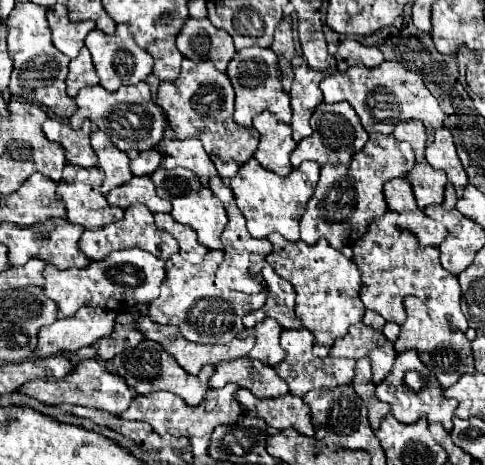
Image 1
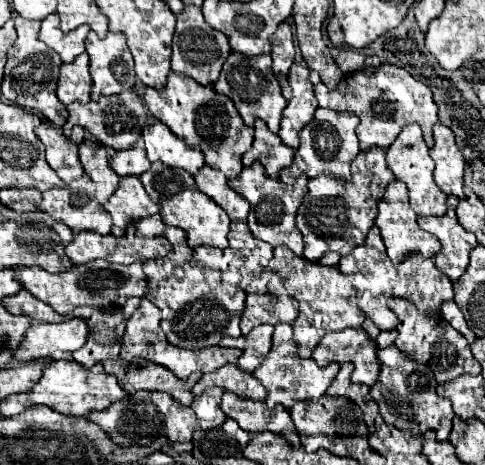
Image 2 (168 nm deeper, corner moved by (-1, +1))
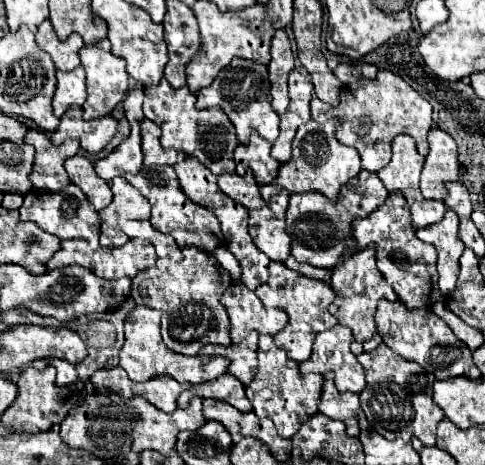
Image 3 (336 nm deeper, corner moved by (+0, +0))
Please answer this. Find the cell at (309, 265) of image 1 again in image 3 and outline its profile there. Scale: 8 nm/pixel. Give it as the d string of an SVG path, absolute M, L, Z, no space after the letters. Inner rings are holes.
M271 262L269 280L265 284L261 284L255 290L255 294L259 296L259 300L265 306L283 308L289 314L289 324L279 334L275 334L275 344L283 346L287 356L295 362L305 362L311 356L311 346L319 332L329 330L331 326L339 324L339 322L335 322L335 318L331 318L331 314L327 310L335 298L333 286L323 280L307 278L301 272L287 268L283 262Z

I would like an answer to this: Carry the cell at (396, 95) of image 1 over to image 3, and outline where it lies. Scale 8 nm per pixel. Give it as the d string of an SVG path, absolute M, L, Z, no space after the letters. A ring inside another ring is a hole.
M379 70L375 80L359 80L357 86L345 86L341 90L339 106L325 106L319 98L311 100L311 118L317 122L325 122L329 118L341 118L343 124L337 128L337 140L345 146L353 146L359 150L361 168L369 172L379 172L387 166L391 156L391 142L397 134L409 134L417 142L419 154L427 154L429 142L427 132L433 126L431 104L405 82L403 76L391 70Z

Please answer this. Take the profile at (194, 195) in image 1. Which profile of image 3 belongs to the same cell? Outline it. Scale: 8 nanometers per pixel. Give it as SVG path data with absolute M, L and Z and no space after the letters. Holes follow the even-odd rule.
M147 166L147 168L141 168L141 172L137 176L129 176L127 180L149 200L149 204L153 208L149 222L159 232L171 234L181 248L195 246L199 250L213 252L221 244L223 234L219 230L219 220L215 218L215 214L211 214L211 210L191 202L183 194L183 190L179 190L179 178L177 178L173 166Z

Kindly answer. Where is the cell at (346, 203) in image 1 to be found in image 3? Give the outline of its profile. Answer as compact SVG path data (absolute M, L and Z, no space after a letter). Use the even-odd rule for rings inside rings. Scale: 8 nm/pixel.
M361 170L351 182L347 182L335 202L327 202L327 198L323 198L323 194L315 194L315 190L311 194L291 194L285 218L287 234L293 240L291 254L299 262L307 262L317 268L333 268L347 260L343 258L343 250L351 250L351 246L355 246L355 238L351 238L351 222L355 218L369 216L385 202L387 196L389 192L379 176L367 170Z

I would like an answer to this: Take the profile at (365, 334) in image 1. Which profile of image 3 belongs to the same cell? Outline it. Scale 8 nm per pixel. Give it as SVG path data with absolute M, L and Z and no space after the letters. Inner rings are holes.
M335 326L331 330L321 332L315 338L313 354L307 362L299 364L301 374L327 374L329 370L335 372L335 386L339 392L355 392L363 390L365 374L363 366L359 366L357 356L351 352L351 330L347 326Z

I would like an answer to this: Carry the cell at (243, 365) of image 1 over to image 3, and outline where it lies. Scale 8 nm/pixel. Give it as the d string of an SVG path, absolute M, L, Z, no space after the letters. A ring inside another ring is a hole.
M223 374L217 380L203 382L199 386L193 386L193 388L181 392L181 396L177 400L179 408L187 408L189 402L193 400L193 396L217 398L217 400L223 400L223 402L231 402L241 412L251 412L253 410L251 402L245 396L245 386L237 378L231 378L231 374Z

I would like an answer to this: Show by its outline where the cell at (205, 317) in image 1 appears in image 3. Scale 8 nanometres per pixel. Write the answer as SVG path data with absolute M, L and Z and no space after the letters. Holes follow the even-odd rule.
M197 250L195 258L183 258L181 262L169 262L167 258L155 264L151 270L143 270L133 278L131 296L137 304L161 310L161 334L163 342L185 356L195 356L205 344L231 344L227 310L221 304L223 290L231 286L231 276L221 268L213 254Z

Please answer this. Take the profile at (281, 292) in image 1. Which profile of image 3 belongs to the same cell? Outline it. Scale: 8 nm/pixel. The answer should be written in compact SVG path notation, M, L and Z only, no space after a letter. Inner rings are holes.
M233 282L229 290L225 290L221 302L227 306L231 320L231 340L241 342L249 332L269 332L277 334L283 326L287 326L287 312L277 308L265 308L261 300L247 292L241 282Z

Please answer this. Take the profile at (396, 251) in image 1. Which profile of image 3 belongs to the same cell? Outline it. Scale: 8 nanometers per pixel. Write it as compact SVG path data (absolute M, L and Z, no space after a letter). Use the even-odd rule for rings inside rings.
M367 246L367 250L359 250L343 264L333 268L331 286L335 288L335 300L329 306L329 312L339 320L339 324L349 326L353 330L355 340L371 340L377 332L375 328L375 310L381 300L397 300L395 290L391 290L389 282L379 274L375 266L375 250Z

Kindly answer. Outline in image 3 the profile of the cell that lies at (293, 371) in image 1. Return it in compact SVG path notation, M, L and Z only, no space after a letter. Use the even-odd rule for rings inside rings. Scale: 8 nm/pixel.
M261 334L259 336L259 368L251 384L245 388L247 398L253 404L253 412L259 418L271 418L273 424L277 426L279 436L291 438L297 430L299 424L307 422L311 414L315 414L319 406L319 394L323 388L323 376L319 374L309 374L301 376L299 374L299 364L291 362L285 354L283 348L275 346L275 340L271 334Z

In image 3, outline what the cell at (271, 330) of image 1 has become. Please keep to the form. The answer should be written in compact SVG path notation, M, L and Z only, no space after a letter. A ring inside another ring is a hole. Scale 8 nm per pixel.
M253 334L243 346L205 346L201 354L229 358L231 364L227 372L247 386L257 370L257 336L259 334Z

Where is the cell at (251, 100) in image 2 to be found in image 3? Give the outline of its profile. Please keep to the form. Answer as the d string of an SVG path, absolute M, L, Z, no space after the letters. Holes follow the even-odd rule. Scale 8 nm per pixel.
M233 58L213 80L207 90L199 90L197 94L197 108L211 108L219 106L237 130L237 138L241 144L249 142L251 130L259 132L267 142L275 142L279 136L279 114L271 106L271 82L267 66L247 62L243 58Z

